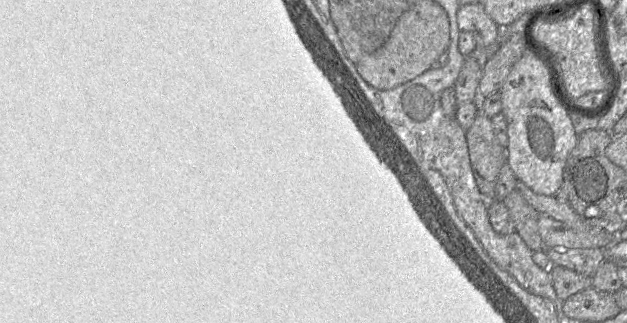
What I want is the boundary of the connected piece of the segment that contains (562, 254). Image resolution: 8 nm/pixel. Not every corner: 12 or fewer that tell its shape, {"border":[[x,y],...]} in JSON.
{"border":[[553,247],[551,265],[591,277],[607,260],[604,248]]}

